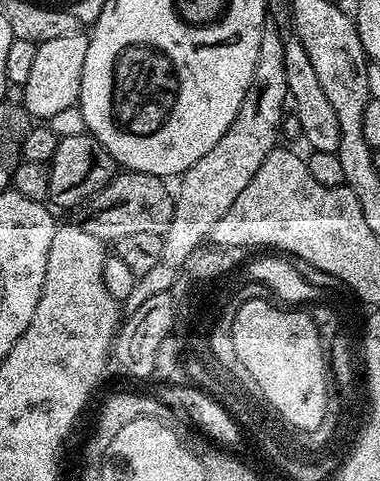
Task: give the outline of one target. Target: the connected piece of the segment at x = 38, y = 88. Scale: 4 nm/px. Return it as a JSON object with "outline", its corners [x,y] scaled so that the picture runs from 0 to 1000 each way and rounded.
{"outline":[[[203,67],[195,75],[150,77],[147,83],[100,91],[95,119],[63,183],[63,220],[82,247],[129,249],[168,225],[205,218],[211,166],[221,158],[221,116],[232,116],[234,77]]]}

